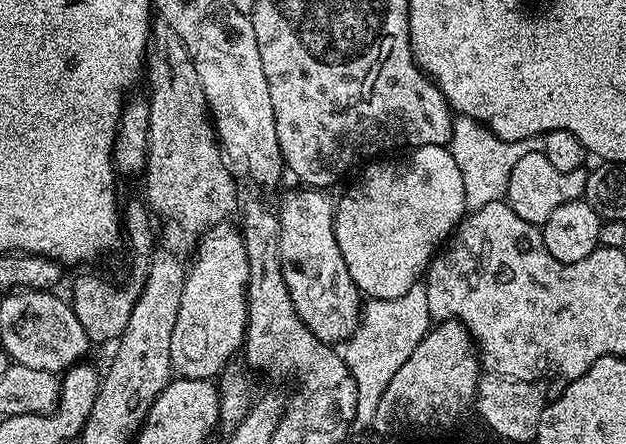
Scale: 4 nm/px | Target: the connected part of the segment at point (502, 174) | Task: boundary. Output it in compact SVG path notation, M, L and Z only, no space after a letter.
M454 116L453 138L447 146L455 163L459 163L459 175L463 175L463 191L465 192L466 210L487 207L487 203L499 201L511 179L511 171L515 171L515 163L528 153L540 153L543 141L540 136L529 137L525 141L504 141L491 132L489 126L476 121L473 117Z

